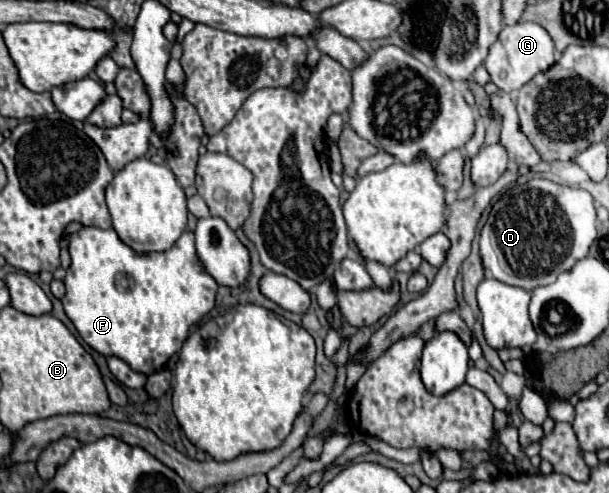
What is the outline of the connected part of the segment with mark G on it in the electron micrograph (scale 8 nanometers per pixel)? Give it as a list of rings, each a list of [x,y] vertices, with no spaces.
[[[515,22],[499,32],[497,42],[489,48],[489,54],[485,58],[485,68],[491,76],[491,82],[497,88],[513,94],[523,84],[527,84],[535,74],[545,72],[553,62],[555,62],[555,48],[547,30],[535,22]]]

